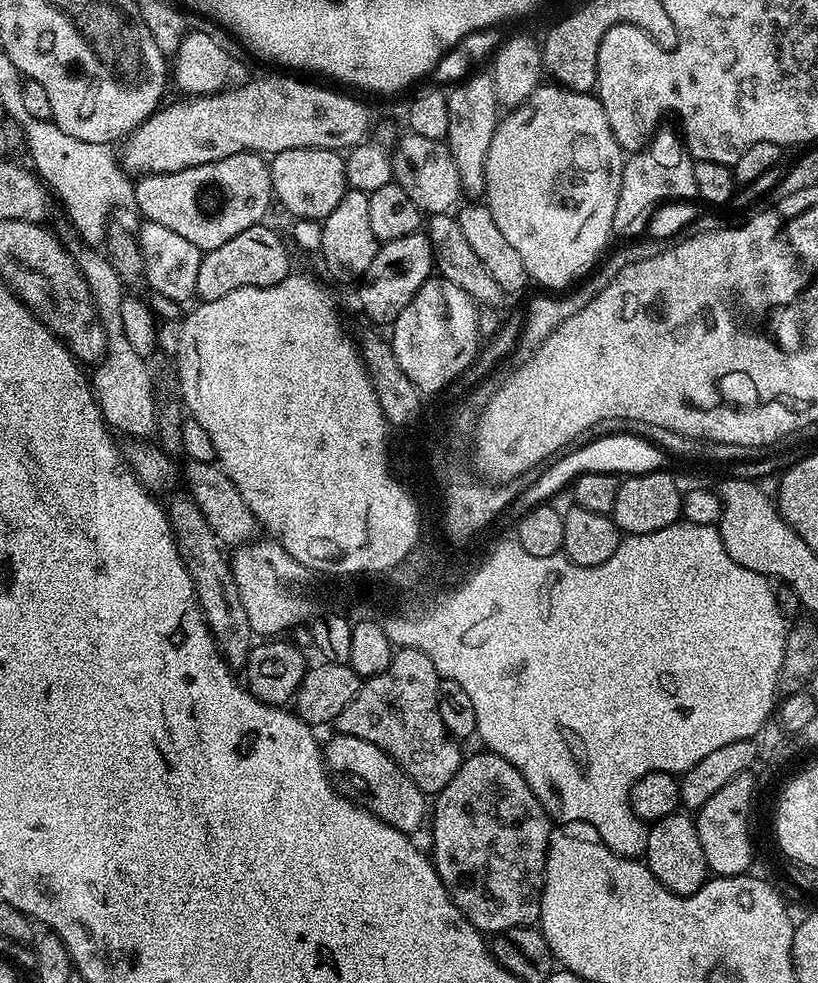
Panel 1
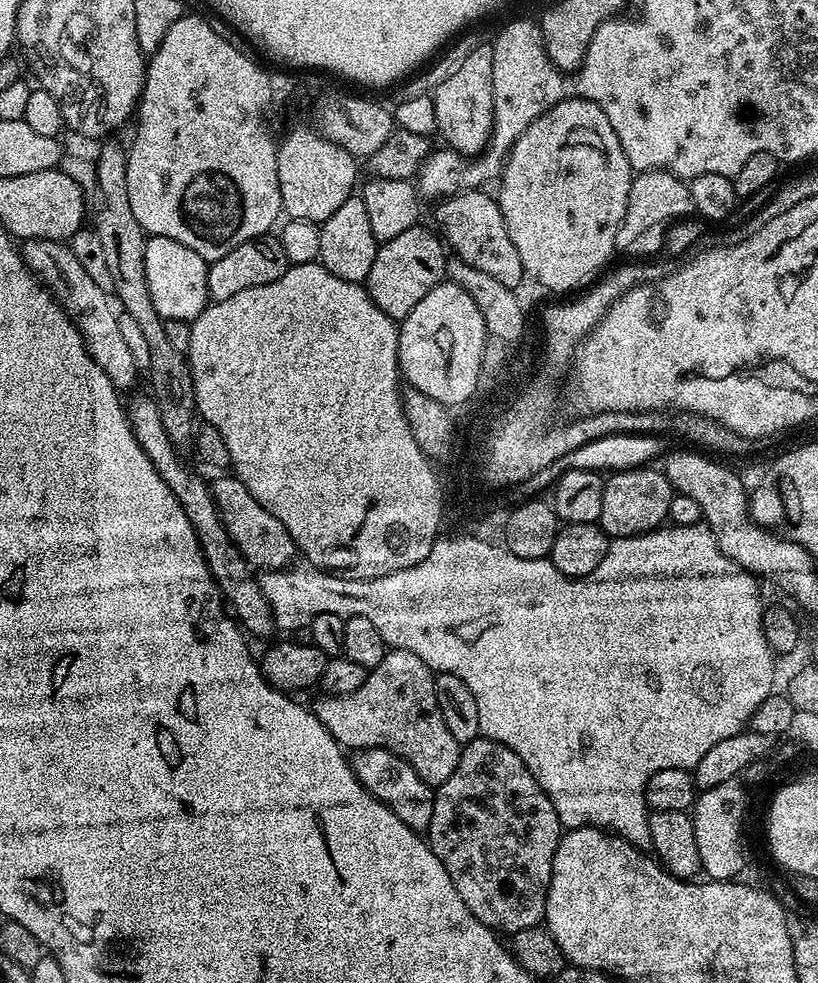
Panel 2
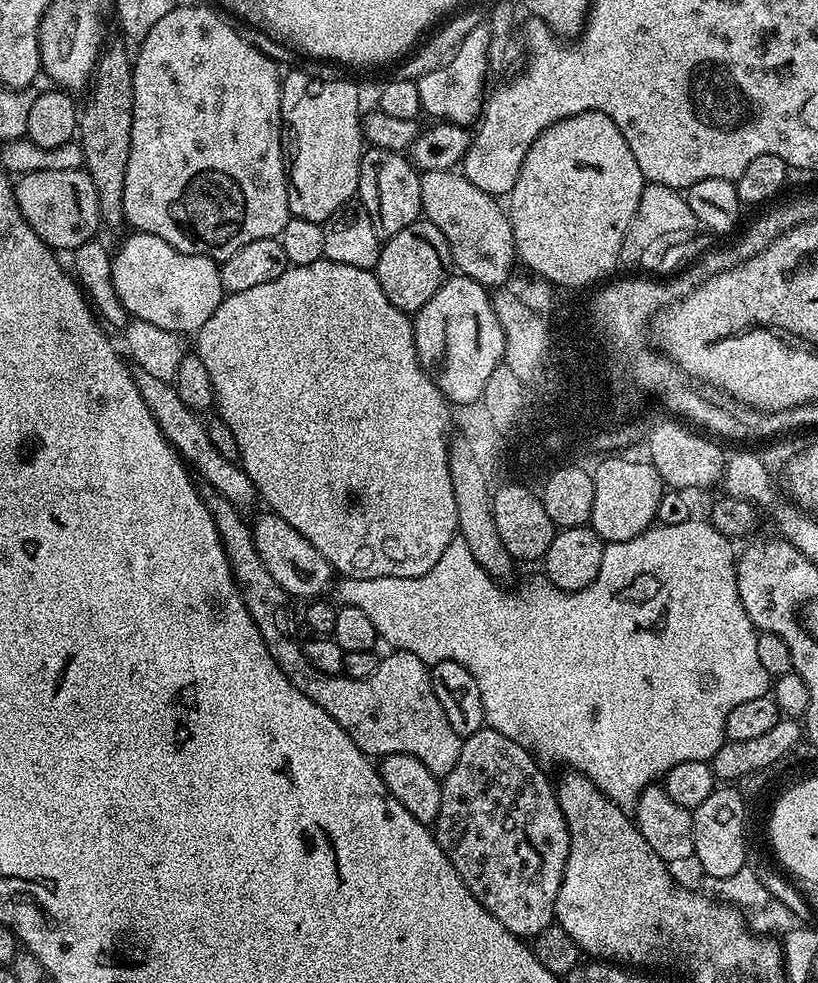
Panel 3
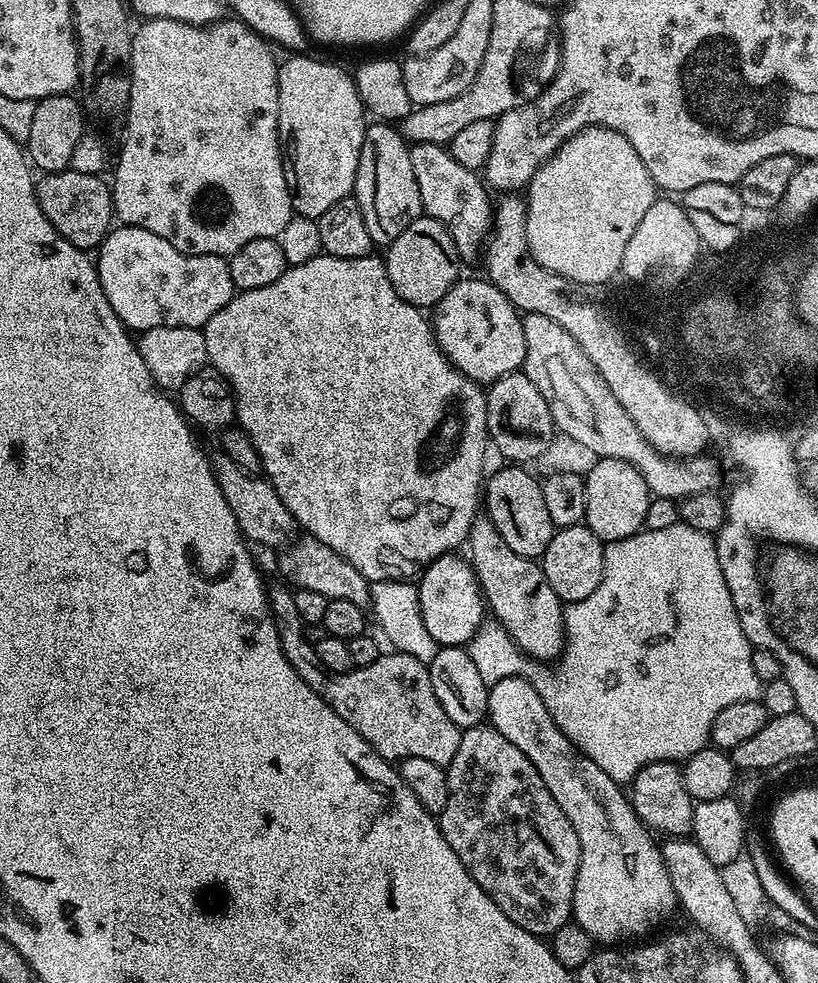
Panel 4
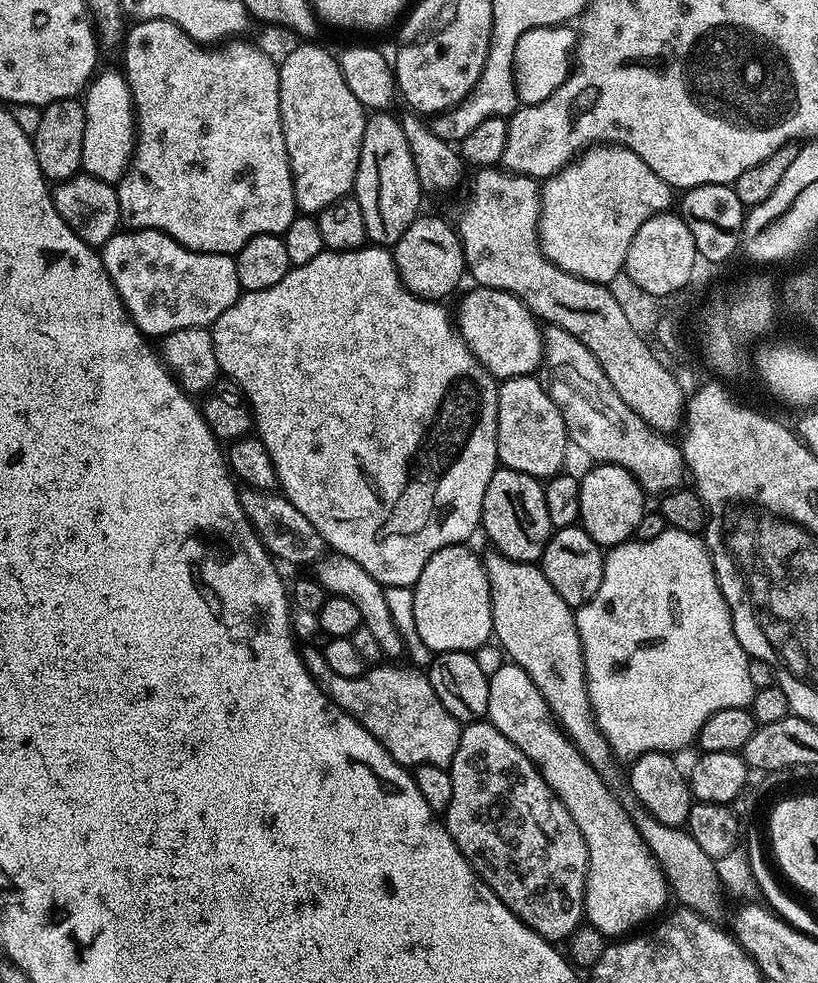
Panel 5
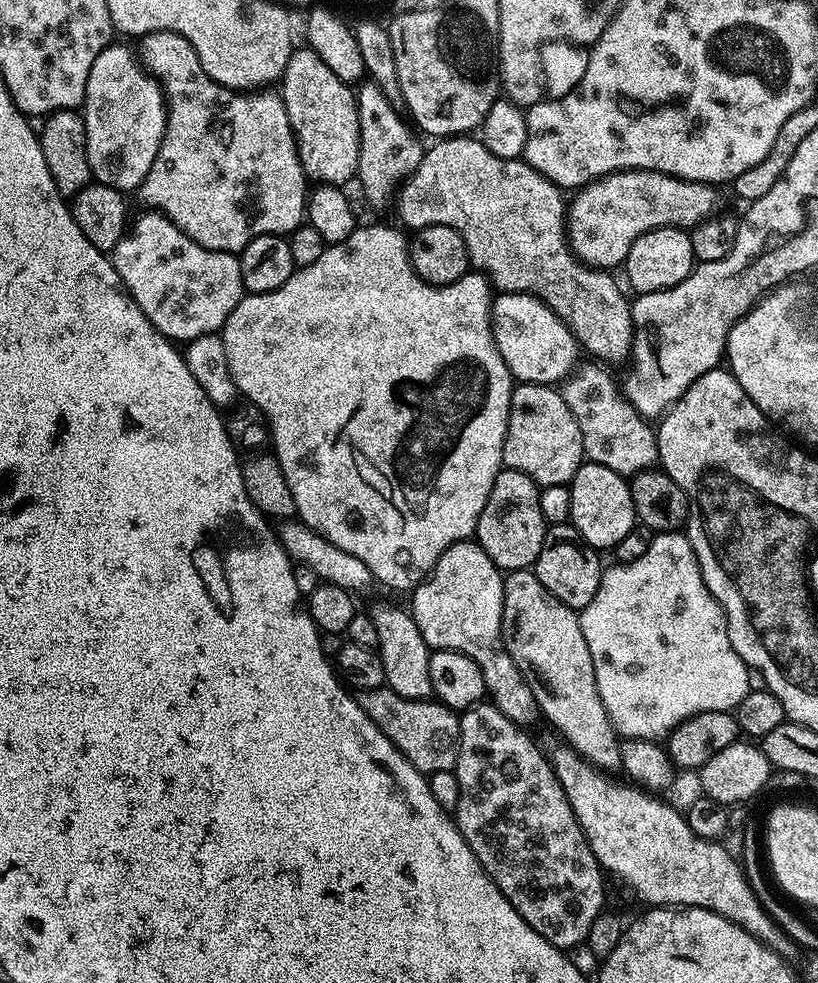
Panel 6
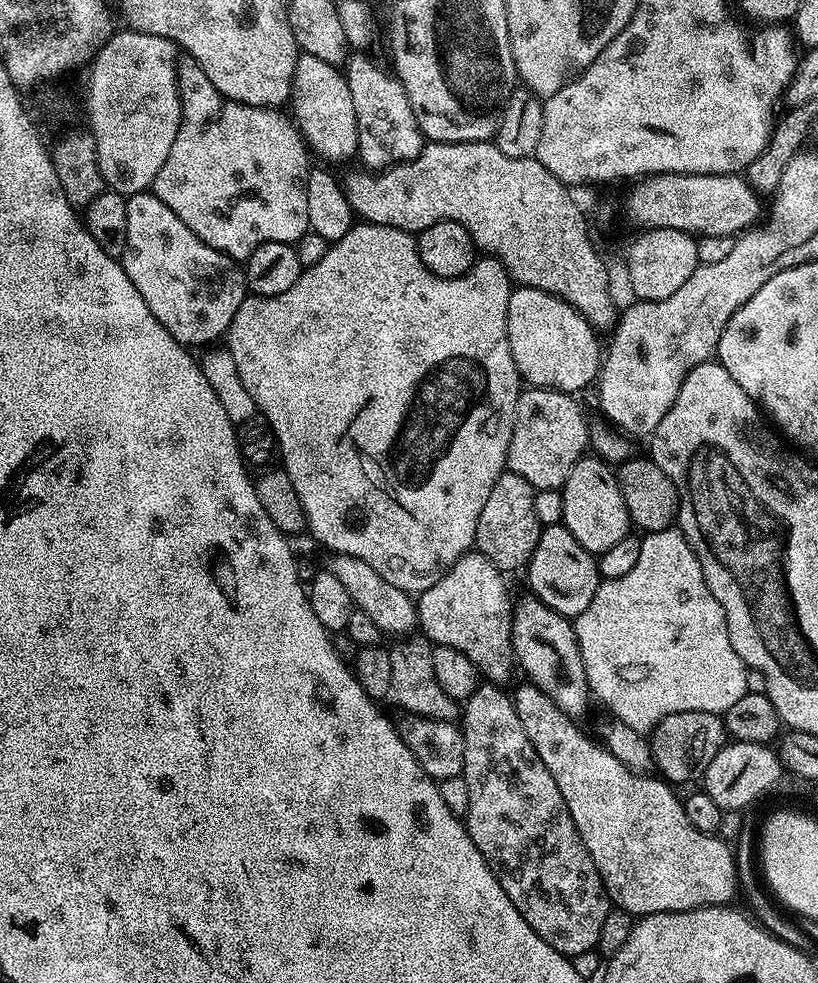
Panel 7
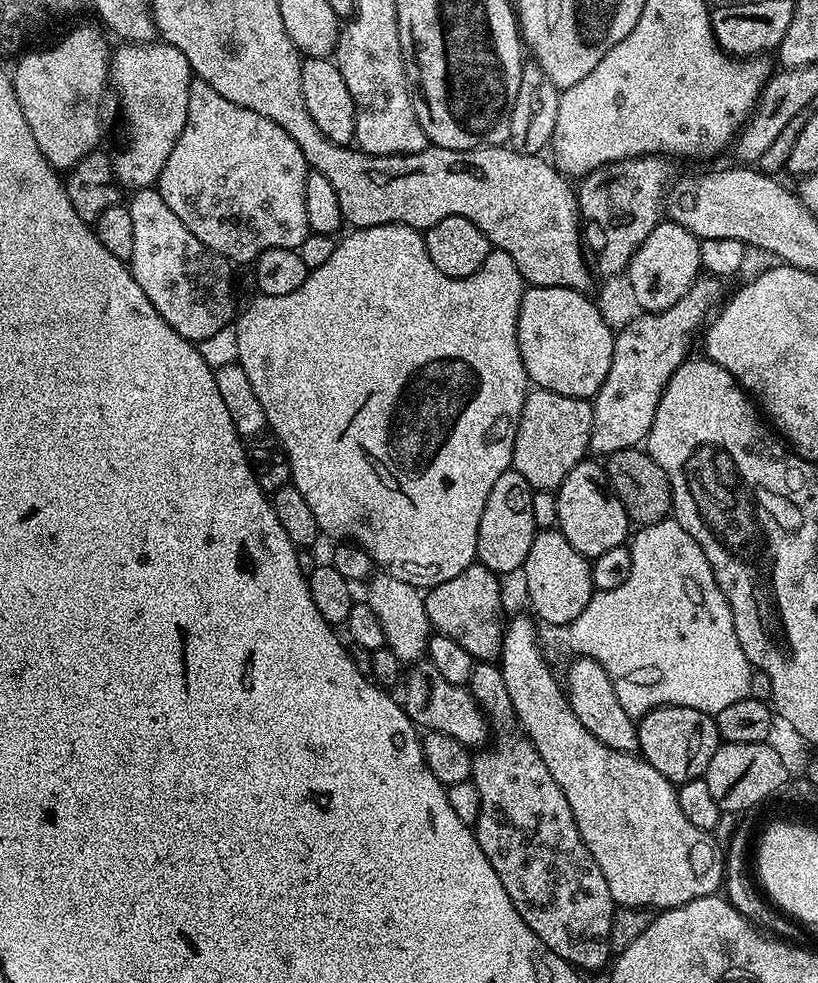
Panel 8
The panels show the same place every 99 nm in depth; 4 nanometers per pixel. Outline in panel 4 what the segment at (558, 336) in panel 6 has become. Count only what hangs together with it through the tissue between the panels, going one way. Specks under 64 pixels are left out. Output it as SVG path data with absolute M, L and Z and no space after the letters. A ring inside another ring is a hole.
M461 278L431 309L430 323L436 344L466 378L481 386L493 384L507 372L521 371L524 359L522 316L516 307L487 280Z

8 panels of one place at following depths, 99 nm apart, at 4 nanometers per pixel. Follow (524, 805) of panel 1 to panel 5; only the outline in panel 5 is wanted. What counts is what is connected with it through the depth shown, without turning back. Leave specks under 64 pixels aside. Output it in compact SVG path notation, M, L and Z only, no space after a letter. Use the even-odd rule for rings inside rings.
M468 722L461 727L458 750L452 759L450 771L454 794L450 797L450 806L448 811L443 813L442 819L450 838L454 838L458 850L462 850L462 854L468 859L472 869L482 878L482 882L486 882L486 886L490 886L490 890L494 890L494 894L498 894L498 898L502 898L504 905L523 924L530 926L530 930L534 930L543 940L549 942L567 941L568 937L572 935L572 931L579 928L585 919L584 887L588 877L586 842L582 838L582 830L578 830L574 818L570 818L570 810L566 810L566 806L562 806L562 802L556 797L551 786L544 781L540 770L530 762L530 758L526 758L526 754L522 754L522 750L518 750L518 746L514 746L514 742L510 742L510 738L506 738L506 734L502 734L493 724L487 722Z

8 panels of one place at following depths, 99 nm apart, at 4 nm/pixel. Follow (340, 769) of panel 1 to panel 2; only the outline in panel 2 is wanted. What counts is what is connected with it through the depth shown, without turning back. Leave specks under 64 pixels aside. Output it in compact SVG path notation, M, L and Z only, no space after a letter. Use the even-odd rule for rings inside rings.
M362 748L351 757L352 772L362 782L362 786L374 798L378 798L410 826L410 830L424 834L430 826L430 818L434 814L434 798L436 793L433 785L428 784L398 754L385 748Z

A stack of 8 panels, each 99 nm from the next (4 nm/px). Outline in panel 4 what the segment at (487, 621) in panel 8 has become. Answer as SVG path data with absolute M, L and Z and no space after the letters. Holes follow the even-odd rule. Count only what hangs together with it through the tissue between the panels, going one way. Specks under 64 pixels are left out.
M445 554L439 556L437 560L432 561L432 563L424 569L418 580L420 617L426 626L426 634L430 634L430 638L434 638L437 645L440 646L467 645L486 616L486 605L480 591L480 584L476 581L476 575L472 573L472 566L463 555L456 555L460 554ZM523 675L507 676L489 687L487 719L491 727L506 738L506 742L514 742L514 746L518 746L518 750L530 758L542 782L546 782L546 790L550 790L554 802L562 806L562 814L570 818L570 826L574 826L574 834L578 834L580 861L574 882L571 919L586 930L586 934L590 934L593 942L600 943L601 940L601 945L616 946L631 941L628 940L631 936L650 931L663 916L670 915L678 908L674 886L660 853L660 844L652 841L653 833L637 818L625 789L623 792L620 789L623 787L612 780L602 766L594 763L568 739L567 734L552 721L550 710L540 696L540 688L524 679Z

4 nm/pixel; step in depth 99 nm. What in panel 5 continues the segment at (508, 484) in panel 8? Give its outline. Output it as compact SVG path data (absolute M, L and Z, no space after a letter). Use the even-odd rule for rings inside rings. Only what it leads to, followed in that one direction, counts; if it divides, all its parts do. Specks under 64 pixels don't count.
M503 466L497 467L495 474L490 478L490 486L486 486L480 522L482 532L488 535L495 551L502 553L506 558L527 564L539 561L554 531L550 514L546 510L544 484L537 477Z

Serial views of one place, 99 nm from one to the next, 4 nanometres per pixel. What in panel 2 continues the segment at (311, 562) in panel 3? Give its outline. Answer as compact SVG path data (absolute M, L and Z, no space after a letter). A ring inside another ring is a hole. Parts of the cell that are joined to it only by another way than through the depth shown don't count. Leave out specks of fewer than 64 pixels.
M220 474L217 480L211 481L214 502L222 514L222 522L230 534L238 550L247 558L249 564L256 570L275 570L287 568L297 559L298 549L294 538L290 538L290 530L246 490L246 486L234 474ZM228 475L228 476L224 476Z

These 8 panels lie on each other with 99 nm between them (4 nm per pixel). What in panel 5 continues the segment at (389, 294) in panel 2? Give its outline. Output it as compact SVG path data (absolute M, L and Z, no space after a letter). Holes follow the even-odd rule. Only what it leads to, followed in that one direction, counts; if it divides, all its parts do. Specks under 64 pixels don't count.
M417 216L406 234L398 238L394 255L402 282L423 300L443 301L443 296L450 295L459 286L460 279L466 276L464 247L460 244L459 235L455 227L451 223L447 224L440 216Z

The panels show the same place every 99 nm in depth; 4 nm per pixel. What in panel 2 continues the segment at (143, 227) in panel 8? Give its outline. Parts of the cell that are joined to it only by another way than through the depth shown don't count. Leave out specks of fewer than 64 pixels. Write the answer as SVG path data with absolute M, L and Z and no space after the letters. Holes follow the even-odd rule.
M148 236L144 242L146 258L146 286L150 286L150 302L158 310L161 320L180 319L191 322L208 307L208 266L190 246L174 242L170 238Z

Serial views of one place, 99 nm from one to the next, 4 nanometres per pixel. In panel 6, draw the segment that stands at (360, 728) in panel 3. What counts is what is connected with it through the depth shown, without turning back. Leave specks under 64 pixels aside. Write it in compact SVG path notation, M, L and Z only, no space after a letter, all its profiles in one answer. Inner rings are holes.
M387 686L361 691L358 699L370 722L374 722L390 742L394 742L397 750L419 772L431 774L455 769L460 745L460 716L453 709L435 698L402 698L402 694Z

